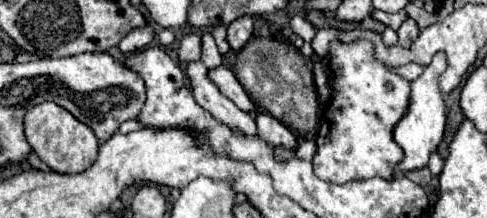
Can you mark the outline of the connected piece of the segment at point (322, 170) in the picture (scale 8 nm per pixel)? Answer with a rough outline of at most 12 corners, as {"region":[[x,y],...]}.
{"region":[[332,42],[316,176],[390,180],[410,82]]}

